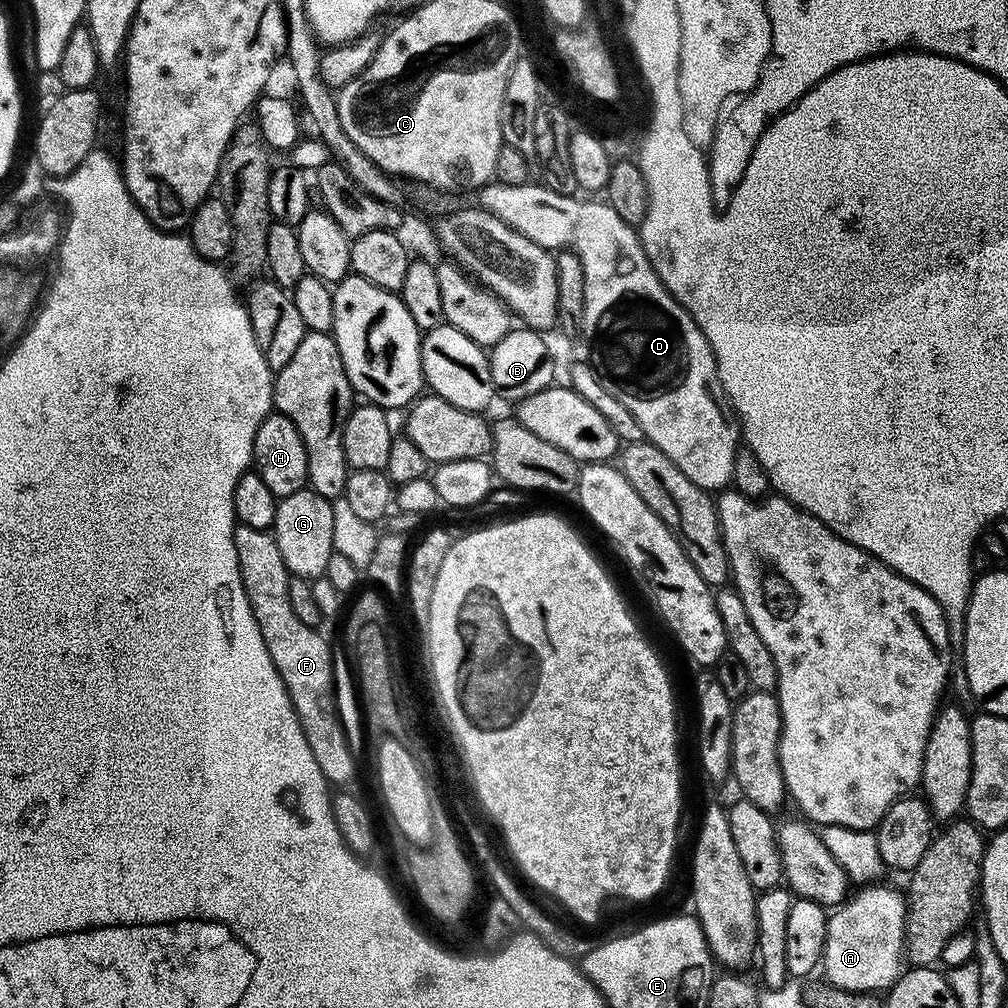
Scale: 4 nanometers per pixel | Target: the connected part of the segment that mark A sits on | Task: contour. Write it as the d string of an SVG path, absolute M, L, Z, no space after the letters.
M872 882L861 887L861 892L853 891L829 915L822 972L828 975L825 976L827 983L834 987L848 992L880 994L891 988L902 975L906 964L908 905L903 891L900 893L882 883Z

